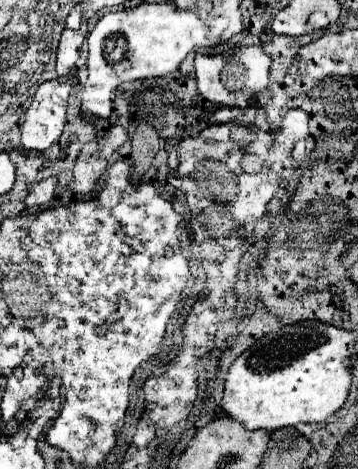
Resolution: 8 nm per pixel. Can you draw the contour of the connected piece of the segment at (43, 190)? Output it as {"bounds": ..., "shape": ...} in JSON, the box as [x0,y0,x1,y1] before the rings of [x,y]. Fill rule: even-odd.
{"bounds":[26,177,56,207],"shape":[[[48,177],[40,181],[26,197],[26,207],[44,207],[52,201],[54,197],[54,187],[56,187],[56,177]]]}

